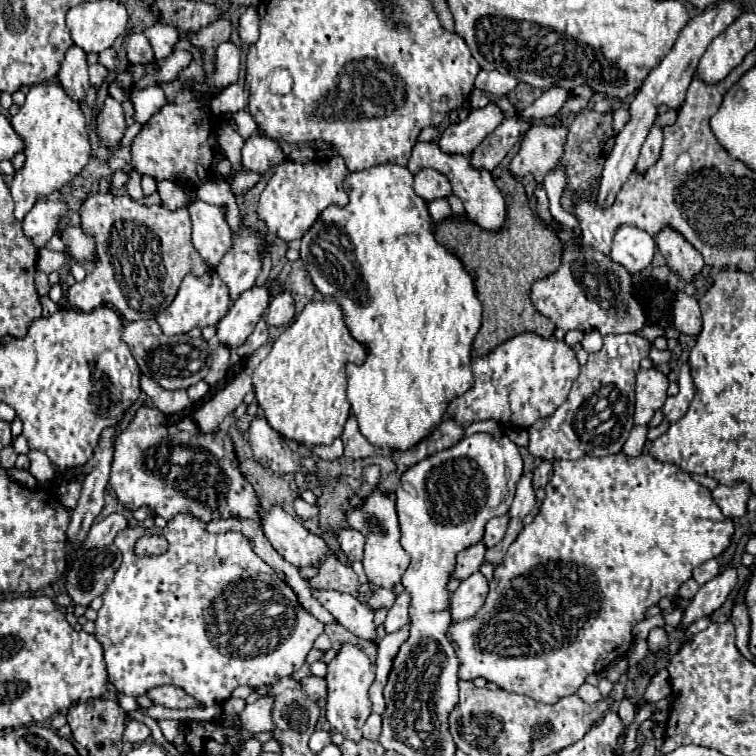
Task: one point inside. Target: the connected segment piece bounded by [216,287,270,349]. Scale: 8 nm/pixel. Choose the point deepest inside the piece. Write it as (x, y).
(232, 330)

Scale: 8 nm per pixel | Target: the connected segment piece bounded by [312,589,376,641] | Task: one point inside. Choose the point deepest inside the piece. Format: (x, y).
(347, 610)

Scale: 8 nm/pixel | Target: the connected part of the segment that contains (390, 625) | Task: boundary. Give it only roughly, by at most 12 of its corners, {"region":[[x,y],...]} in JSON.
{"region":[[398,587],[392,609],[384,621],[386,633],[410,623],[410,597]]}

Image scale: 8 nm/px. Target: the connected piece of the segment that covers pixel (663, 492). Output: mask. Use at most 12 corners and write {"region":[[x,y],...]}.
{"region":[[648,453],[554,461],[460,679],[556,703],[734,523]]}

